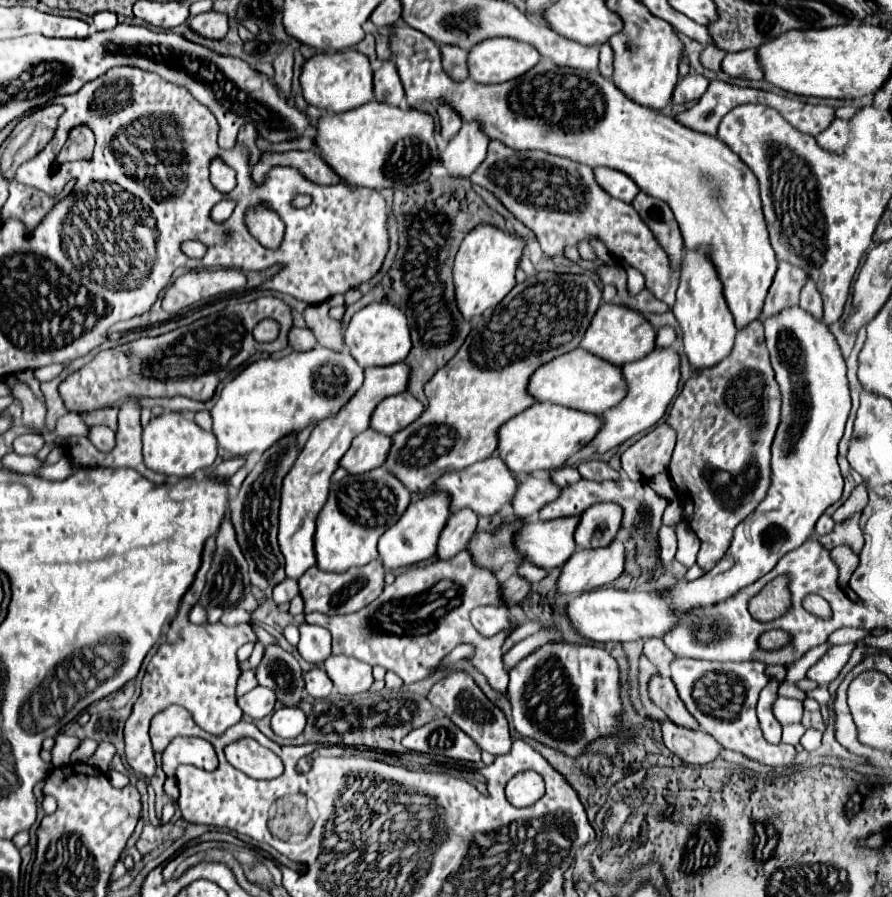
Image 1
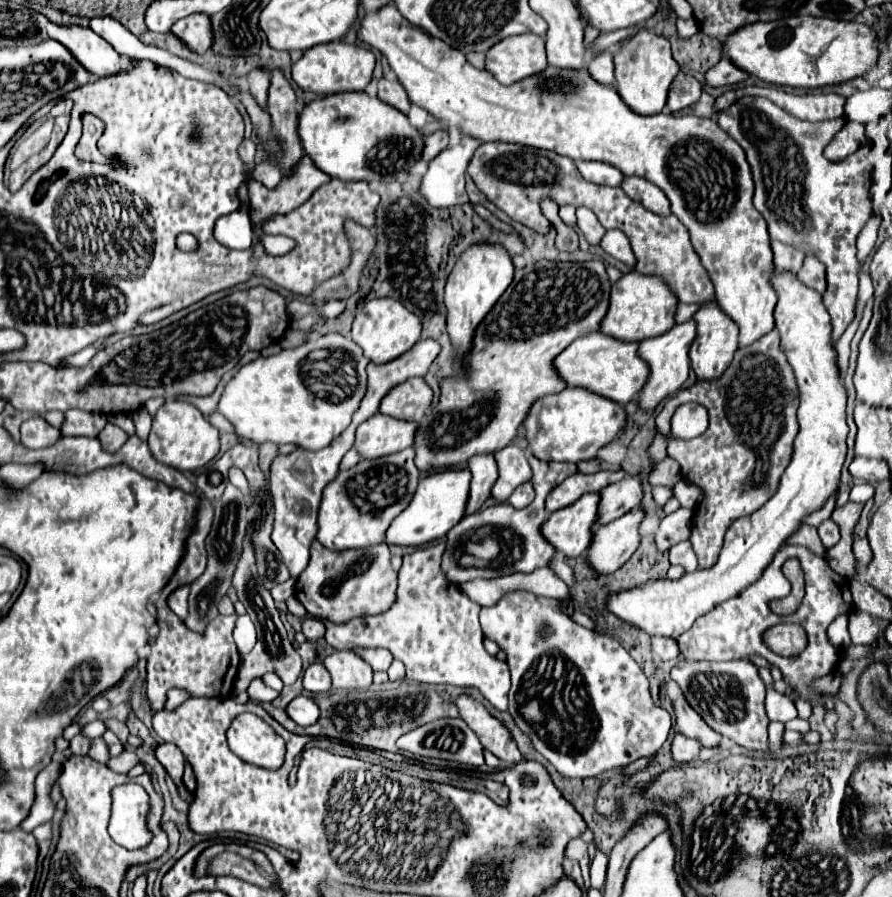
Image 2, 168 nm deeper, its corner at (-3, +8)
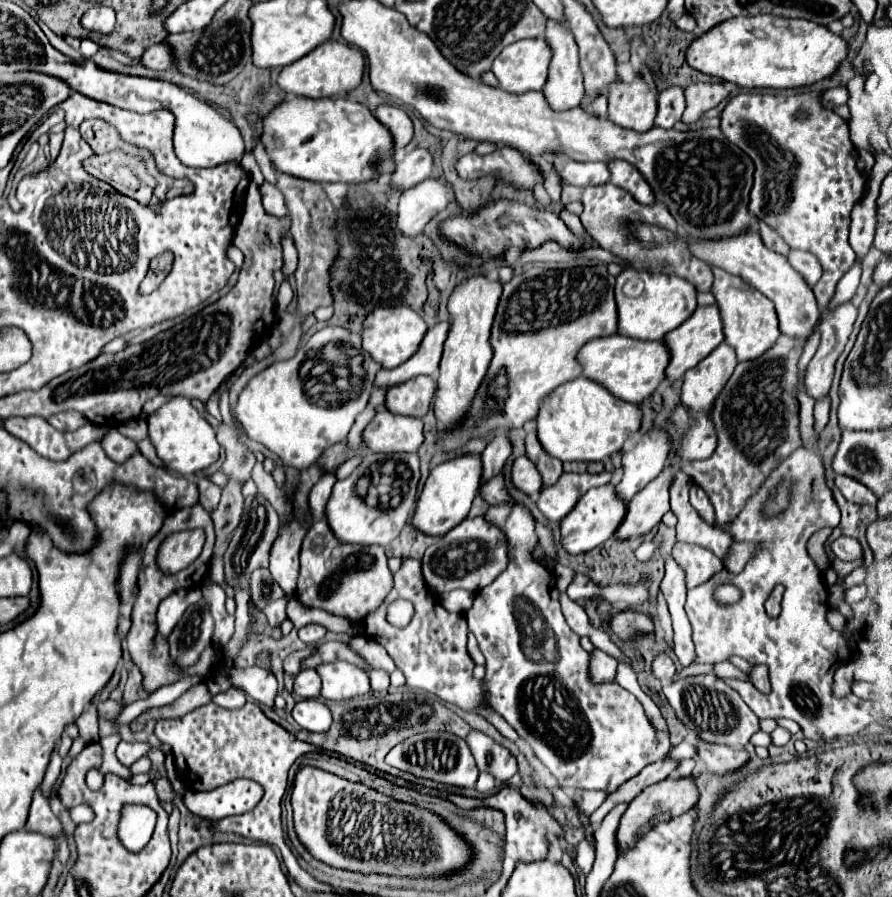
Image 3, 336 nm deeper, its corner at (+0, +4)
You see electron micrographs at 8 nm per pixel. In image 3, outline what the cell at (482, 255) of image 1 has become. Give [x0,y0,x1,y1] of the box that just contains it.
[434,277,502,427]

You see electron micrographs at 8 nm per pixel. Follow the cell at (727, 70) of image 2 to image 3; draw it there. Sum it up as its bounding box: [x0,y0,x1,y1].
[682,83,728,123]

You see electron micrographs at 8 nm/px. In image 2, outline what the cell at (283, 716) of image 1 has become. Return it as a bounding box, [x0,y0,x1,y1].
[285,695,319,727]

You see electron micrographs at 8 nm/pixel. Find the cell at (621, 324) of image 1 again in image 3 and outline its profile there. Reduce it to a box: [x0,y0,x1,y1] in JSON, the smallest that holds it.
[616,269,696,339]

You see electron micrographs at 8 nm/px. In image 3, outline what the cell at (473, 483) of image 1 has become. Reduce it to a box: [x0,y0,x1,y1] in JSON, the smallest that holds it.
[512,455,542,495]

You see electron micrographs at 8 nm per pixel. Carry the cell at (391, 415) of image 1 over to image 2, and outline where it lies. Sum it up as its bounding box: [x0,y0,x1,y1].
[379,377,433,423]

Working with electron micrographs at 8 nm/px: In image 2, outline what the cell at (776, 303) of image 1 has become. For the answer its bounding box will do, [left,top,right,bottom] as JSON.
[771,241,805,275]

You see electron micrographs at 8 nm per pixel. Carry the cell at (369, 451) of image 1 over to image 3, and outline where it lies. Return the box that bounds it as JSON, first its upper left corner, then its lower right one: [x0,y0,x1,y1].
[362,411,424,453]

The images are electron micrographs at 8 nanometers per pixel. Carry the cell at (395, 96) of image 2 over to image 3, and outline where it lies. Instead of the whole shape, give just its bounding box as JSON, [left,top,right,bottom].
[376,105,412,151]

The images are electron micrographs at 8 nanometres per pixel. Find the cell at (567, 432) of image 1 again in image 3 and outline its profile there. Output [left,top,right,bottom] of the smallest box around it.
[538,377,642,461]

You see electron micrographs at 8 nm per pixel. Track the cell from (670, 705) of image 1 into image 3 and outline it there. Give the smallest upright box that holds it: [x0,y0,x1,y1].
[698,741,750,775]

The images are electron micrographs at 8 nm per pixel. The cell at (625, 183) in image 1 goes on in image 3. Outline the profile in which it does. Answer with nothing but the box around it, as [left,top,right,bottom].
[560,161,610,187]

